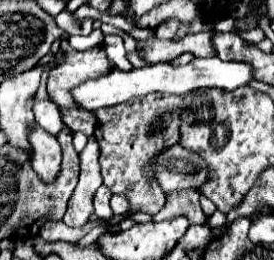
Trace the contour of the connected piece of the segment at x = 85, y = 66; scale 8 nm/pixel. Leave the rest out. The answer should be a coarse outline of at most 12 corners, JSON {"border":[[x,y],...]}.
{"border":[[63,38],[65,58],[47,90],[59,106],[75,108],[71,90],[111,72],[103,46],[79,52]]}

